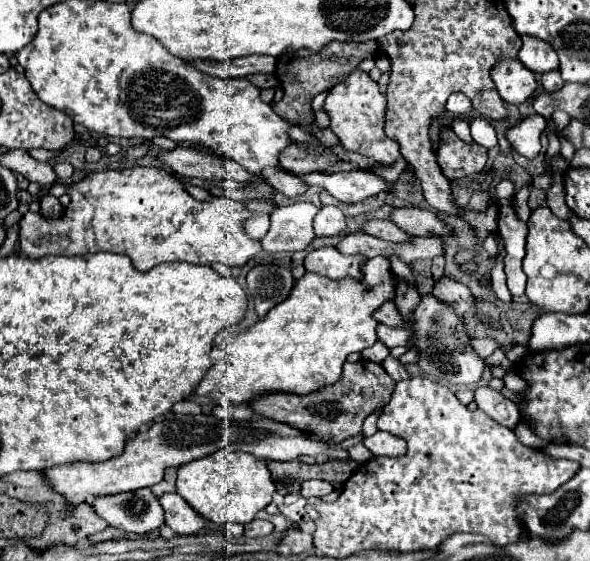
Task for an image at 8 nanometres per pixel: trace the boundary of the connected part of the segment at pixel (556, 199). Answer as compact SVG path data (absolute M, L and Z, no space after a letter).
M552 173L554 177L554 185L550 187L550 191L546 193L548 197L548 207L550 211L560 217L560 219L568 219L570 215L574 215L568 207L566 207L566 201L564 201L564 187L562 187L562 173Z

